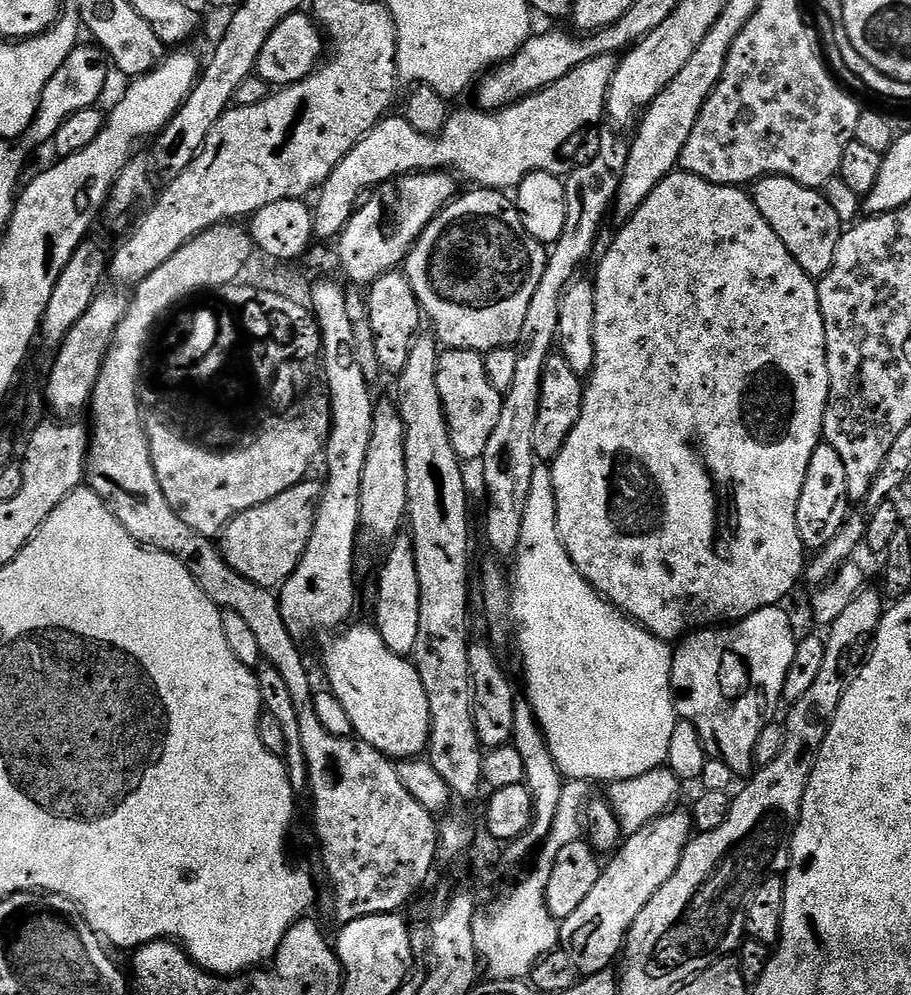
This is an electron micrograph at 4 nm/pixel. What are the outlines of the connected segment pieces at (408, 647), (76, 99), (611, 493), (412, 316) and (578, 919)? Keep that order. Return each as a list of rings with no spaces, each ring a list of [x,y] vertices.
[[[399,533],[389,545],[388,557],[380,570],[376,586],[376,620],[374,626],[382,634],[382,642],[390,646],[394,654],[408,658],[416,651],[418,642],[418,610],[422,606],[422,590],[418,586],[418,562],[414,558],[412,537]]]
[[[94,44],[89,45],[77,45],[58,68],[58,73],[46,84],[42,98],[39,99],[38,110],[22,137],[22,142],[28,147],[36,148],[40,144],[51,143],[66,118],[78,110],[95,107],[100,102],[98,100],[106,88],[110,68],[105,62],[106,56],[102,48]]]
[[[677,170],[667,176],[661,184],[642,202],[642,206],[629,220],[623,221],[620,233],[612,240],[600,269],[594,275],[596,285],[596,313],[594,314],[594,334],[596,335],[596,367],[592,369],[592,375],[587,381],[584,390],[584,405],[582,414],[570,430],[570,438],[566,438],[566,446],[551,461],[552,481],[554,482],[554,494],[556,495],[556,521],[558,522],[558,534],[562,538],[564,548],[570,554],[574,566],[586,578],[586,582],[595,592],[599,592],[608,603],[619,608],[625,616],[642,625],[647,632],[652,632],[660,640],[669,642],[679,641],[681,638],[705,628],[723,625],[725,622],[745,620],[750,614],[754,614],[763,608],[771,608],[781,603],[783,596],[792,592],[796,583],[801,583],[806,567],[806,549],[802,538],[798,534],[796,525],[796,507],[802,490],[804,475],[808,469],[810,454],[821,444],[824,435],[824,411],[828,405],[828,391],[830,390],[830,374],[828,373],[828,355],[826,354],[826,330],[824,319],[820,309],[820,293],[818,284],[813,277],[808,276],[802,270],[802,266],[792,257],[790,250],[774,234],[770,222],[762,218],[758,206],[751,195],[743,187],[729,186],[727,184],[711,184],[694,174],[683,170]]]
[[[393,270],[367,285],[366,292],[369,328],[367,331],[370,333],[372,348],[376,351],[379,371],[389,372],[392,378],[399,377],[400,373],[406,370],[406,358],[410,358],[412,344],[421,331],[422,313],[418,298],[414,294],[414,286],[410,286],[407,271]]]
[[[673,810],[659,816],[654,822],[642,826],[642,830],[627,837],[615,849],[614,855],[611,857],[613,860],[609,864],[607,861],[603,865],[598,882],[594,882],[594,890],[590,890],[590,894],[586,894],[582,906],[578,906],[578,910],[574,910],[574,914],[570,914],[570,918],[562,921],[560,926],[560,935],[566,941],[568,957],[571,958],[581,977],[606,972],[613,967],[612,959],[615,956],[617,959],[623,953],[628,931],[634,926],[638,914],[642,914],[646,902],[650,902],[650,898],[654,898],[654,894],[658,894],[658,890],[662,890],[662,886],[666,882],[670,882],[674,870],[678,870],[693,832],[691,815],[687,811]]]

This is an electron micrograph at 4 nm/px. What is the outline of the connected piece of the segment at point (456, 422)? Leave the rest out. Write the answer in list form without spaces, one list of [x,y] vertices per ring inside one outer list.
[[[461,348],[441,351],[438,394],[442,398],[450,442],[457,456],[464,462],[479,461],[486,450],[486,442],[490,442],[490,434],[494,434],[494,426],[498,426],[498,418],[502,418],[504,405],[502,393],[494,390],[490,378],[486,378],[483,355]]]

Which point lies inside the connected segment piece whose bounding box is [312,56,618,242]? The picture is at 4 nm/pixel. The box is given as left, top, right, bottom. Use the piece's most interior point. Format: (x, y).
(498, 150)

